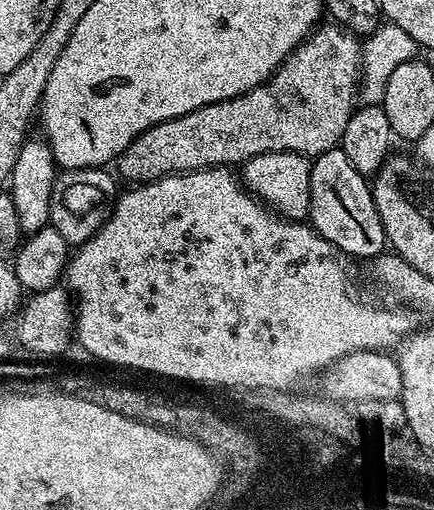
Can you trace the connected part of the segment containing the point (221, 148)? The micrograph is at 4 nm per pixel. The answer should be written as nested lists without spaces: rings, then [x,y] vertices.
[[[323,23],[311,30],[311,33],[302,43],[295,48],[287,56],[278,69],[268,81],[263,84],[253,87],[245,95],[234,97],[228,101],[218,101],[212,105],[201,107],[197,111],[189,111],[189,115],[181,115],[177,119],[169,119],[165,123],[157,123],[153,127],[149,127],[149,131],[145,131],[137,139],[133,139],[133,143],[129,143],[129,147],[121,156],[117,158],[117,166],[119,165],[118,176],[124,177],[127,183],[142,183],[145,181],[156,181],[162,177],[167,177],[170,173],[191,173],[194,169],[214,169],[216,167],[239,167],[243,162],[253,159],[262,153],[269,151],[289,151],[290,153],[299,153],[302,157],[314,159],[319,154],[336,148],[342,142],[345,135],[345,127],[349,123],[352,113],[357,108],[357,94],[360,92],[360,69],[362,67],[361,41],[356,34],[348,31],[344,26],[338,23]]]

